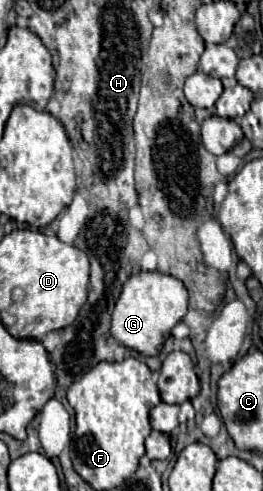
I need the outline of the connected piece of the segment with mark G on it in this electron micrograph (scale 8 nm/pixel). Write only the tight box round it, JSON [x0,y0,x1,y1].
[111,272,187,356]

